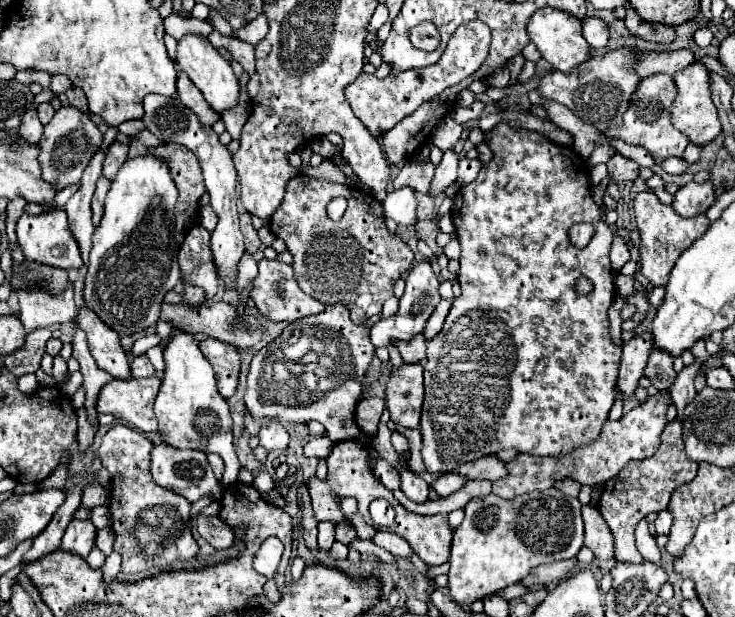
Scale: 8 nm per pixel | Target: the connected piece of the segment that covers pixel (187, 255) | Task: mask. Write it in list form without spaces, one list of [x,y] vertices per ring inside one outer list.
[[[194,227],[188,231],[178,251],[182,281],[200,287],[206,295],[206,301],[212,299],[218,291],[218,277],[214,263],[210,259],[208,245],[210,245],[210,233],[204,227]]]

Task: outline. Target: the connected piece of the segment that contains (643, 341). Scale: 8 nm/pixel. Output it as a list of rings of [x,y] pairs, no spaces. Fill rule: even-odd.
[[[638,333],[634,339],[626,341],[622,345],[622,361],[620,361],[620,377],[618,377],[618,389],[624,399],[634,395],[634,389],[638,387],[638,379],[644,375],[644,367],[648,361],[648,355],[652,351],[652,335]]]

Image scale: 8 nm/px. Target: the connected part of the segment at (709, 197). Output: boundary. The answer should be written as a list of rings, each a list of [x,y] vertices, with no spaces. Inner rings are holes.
[[[710,181],[704,183],[686,183],[682,185],[672,201],[674,211],[680,217],[694,217],[694,215],[702,215],[708,211],[708,207],[716,201],[714,197],[714,185]]]

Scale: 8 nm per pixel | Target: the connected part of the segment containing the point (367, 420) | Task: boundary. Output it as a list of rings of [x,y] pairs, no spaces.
[[[368,397],[360,401],[356,406],[355,423],[368,434],[368,428],[377,428],[385,407],[385,401],[380,397]]]

